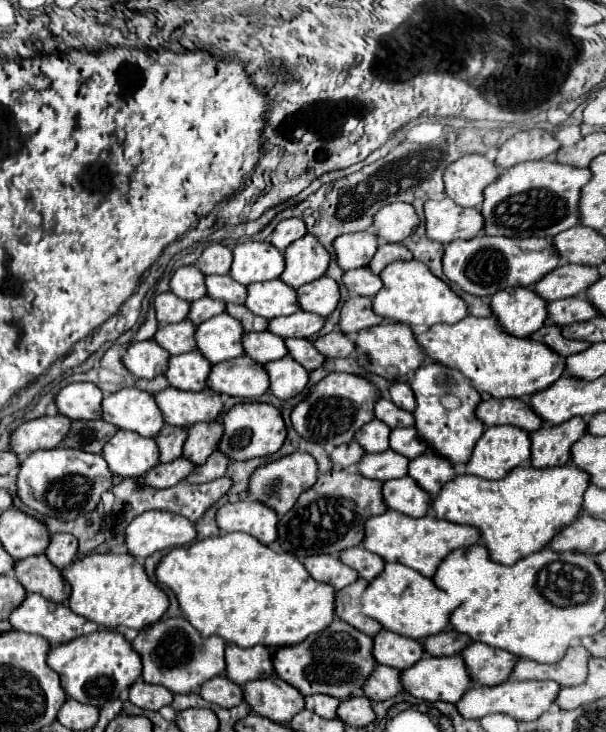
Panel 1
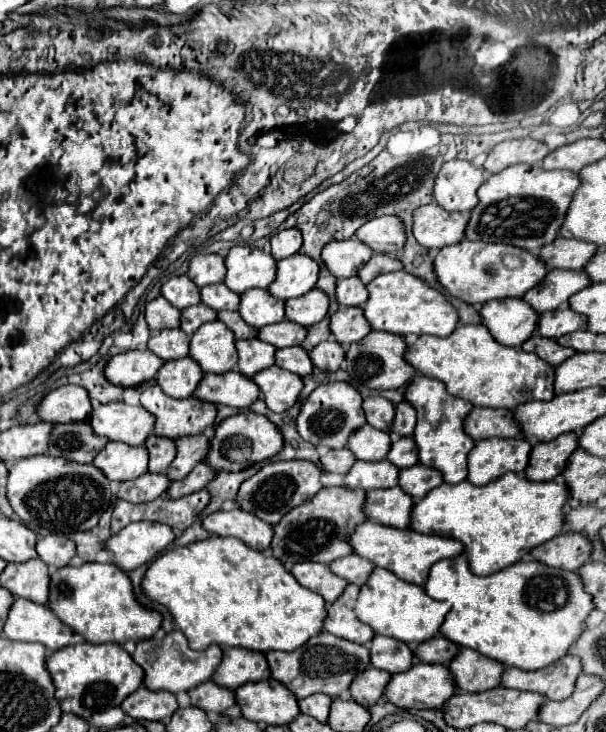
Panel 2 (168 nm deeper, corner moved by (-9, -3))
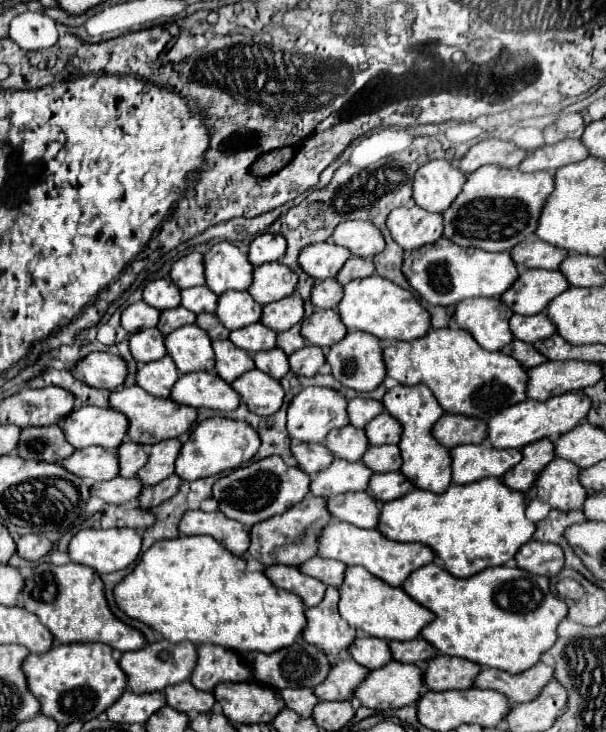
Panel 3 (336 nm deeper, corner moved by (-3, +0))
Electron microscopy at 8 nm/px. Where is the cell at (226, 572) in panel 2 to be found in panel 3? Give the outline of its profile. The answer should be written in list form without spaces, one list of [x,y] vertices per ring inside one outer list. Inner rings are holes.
[[[207,535],[177,537],[153,543],[141,555],[135,569],[115,587],[115,601],[129,617],[161,631],[171,643],[213,643],[235,653],[279,651],[285,645],[293,645],[299,639],[299,633],[303,633],[303,625],[307,625],[307,619],[303,617],[305,605],[299,601],[299,597],[293,597],[293,593],[283,593],[283,589],[275,589],[263,571],[247,571],[245,559],[235,557],[229,549],[223,549],[219,541]]]

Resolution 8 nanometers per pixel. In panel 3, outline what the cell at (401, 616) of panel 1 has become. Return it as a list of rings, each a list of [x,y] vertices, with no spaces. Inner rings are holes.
[[[349,567],[345,571],[345,581],[339,587],[339,593],[341,593],[339,601],[341,617],[355,629],[361,629],[367,635],[385,641],[415,639],[421,633],[421,629],[429,625],[435,617],[435,613],[423,609],[417,601],[411,601],[411,597],[407,597],[407,593],[403,593],[401,587],[387,585],[385,581],[371,575],[363,567]]]

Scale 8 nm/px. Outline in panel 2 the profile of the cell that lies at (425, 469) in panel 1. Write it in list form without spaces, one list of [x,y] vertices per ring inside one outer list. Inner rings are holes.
[[[415,464],[411,468],[399,470],[399,488],[415,502],[425,498],[435,486],[441,486],[441,476],[437,476],[433,468],[421,468],[421,464]]]

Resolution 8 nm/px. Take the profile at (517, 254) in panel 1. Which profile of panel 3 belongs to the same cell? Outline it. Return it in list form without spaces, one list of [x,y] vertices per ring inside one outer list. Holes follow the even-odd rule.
[[[441,237],[439,241],[421,249],[409,251],[403,261],[403,273],[411,287],[433,305],[457,305],[469,297],[499,297],[503,289],[511,287],[511,281],[519,277],[515,265],[511,265],[511,253],[489,253],[483,249],[463,249],[453,241]]]

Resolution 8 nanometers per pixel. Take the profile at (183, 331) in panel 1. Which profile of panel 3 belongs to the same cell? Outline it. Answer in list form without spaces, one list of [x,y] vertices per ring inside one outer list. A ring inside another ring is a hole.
[[[157,327],[137,331],[129,337],[129,347],[131,347],[131,353],[137,361],[137,368],[167,355],[167,347],[163,345],[163,341],[165,341],[165,335],[159,333]]]

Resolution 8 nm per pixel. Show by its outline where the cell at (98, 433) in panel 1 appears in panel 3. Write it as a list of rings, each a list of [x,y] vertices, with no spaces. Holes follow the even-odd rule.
[[[59,425],[27,427],[21,431],[17,453],[23,459],[61,463],[65,457],[75,453],[75,447],[67,445],[67,437],[63,437],[63,429],[59,429]]]

